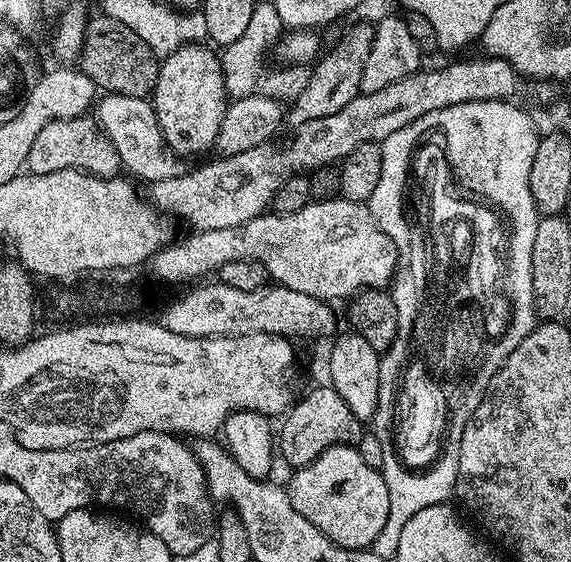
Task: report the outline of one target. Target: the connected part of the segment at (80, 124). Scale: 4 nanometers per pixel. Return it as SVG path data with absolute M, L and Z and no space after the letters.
M63 119L49 121L37 134L29 149L26 171L30 174L53 174L57 170L77 168L91 176L114 176L120 171L119 156L107 137L90 119Z

